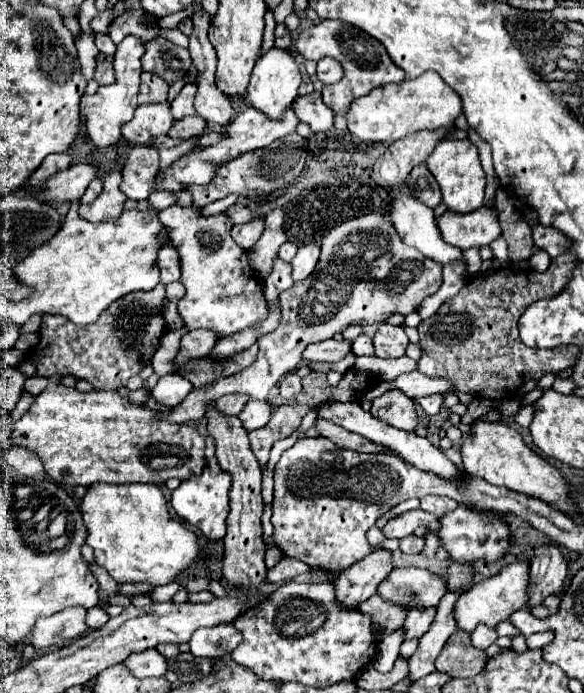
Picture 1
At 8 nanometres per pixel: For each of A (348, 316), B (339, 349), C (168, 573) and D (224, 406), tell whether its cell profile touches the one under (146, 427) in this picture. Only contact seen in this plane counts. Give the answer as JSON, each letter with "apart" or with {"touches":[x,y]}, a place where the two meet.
{"A":{"touches":[176,422]},"B":"apart","C":{"touches":[124,483]},"D":"apart"}

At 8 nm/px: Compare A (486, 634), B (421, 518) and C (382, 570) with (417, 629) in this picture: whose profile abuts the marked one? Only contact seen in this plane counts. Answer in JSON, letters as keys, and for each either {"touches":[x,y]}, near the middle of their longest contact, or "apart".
{"A":"apart","B":"apart","C":"apart"}

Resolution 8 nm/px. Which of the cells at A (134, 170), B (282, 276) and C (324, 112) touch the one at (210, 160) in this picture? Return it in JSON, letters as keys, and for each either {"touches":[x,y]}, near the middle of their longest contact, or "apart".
{"A":{"touches":[152,179]},"B":"apart","C":{"touches":[295,114]}}

